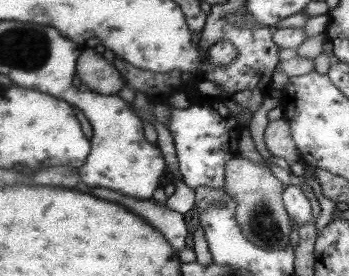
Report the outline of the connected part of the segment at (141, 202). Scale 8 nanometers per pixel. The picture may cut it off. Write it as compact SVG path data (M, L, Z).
M99 188L91 191L95 197L107 199L107 201L117 201L129 209L133 209L133 213L141 213L141 217L145 217L145 221L153 221L153 225L157 225L157 229L161 229L161 233L165 233L165 237L172 243L175 249L179 251L185 248L185 239L191 230L191 225L186 221L184 214L177 213L177 210L169 209L162 203L160 199L133 199L133 197L125 197L121 193L109 191L109 189Z

